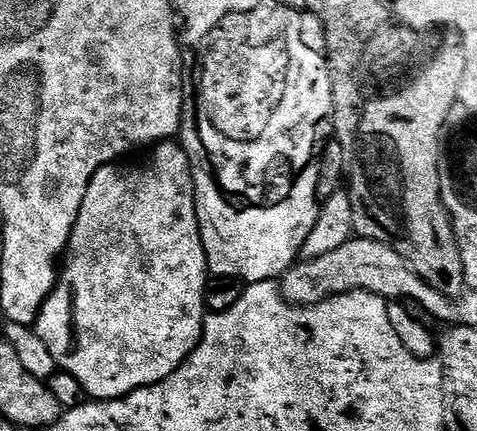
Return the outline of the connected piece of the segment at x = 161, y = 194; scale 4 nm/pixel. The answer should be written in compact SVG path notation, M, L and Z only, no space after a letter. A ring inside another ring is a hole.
M171 139L159 141L149 152L152 153L149 154L145 164L136 164L133 168L120 168L119 163L104 164L90 178L86 186L86 198L82 198L82 210L78 210L74 230L68 239L67 259L63 261L62 271L56 277L54 290L46 298L34 325L42 342L46 342L50 354L56 359L57 365L74 378L78 378L78 382L92 400L120 400L124 396L129 396L134 390L162 382L170 374L174 374L188 359L189 354L200 345L200 335L204 332L206 319L204 289L208 287L210 273L196 213L196 187L188 151L184 149L183 144Z

